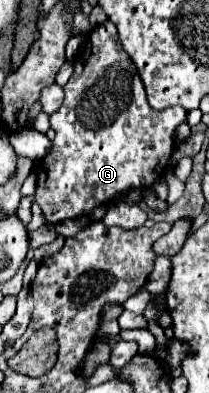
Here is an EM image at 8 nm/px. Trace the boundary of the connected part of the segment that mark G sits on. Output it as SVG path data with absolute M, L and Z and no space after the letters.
M110 21L90 31L82 53L74 63L74 75L64 85L64 93L66 99L62 107L54 115L50 115L52 129L56 131L52 149L38 167L36 203L40 205L48 225L58 225L66 219L86 215L100 205L110 205L132 187L144 189L154 185L162 177L172 157L174 129L184 123L188 115L188 111L180 105L168 107L164 111L154 111L148 105L140 77L136 75L136 69L132 67L128 55L124 55L116 39L116 27L112 27Z

